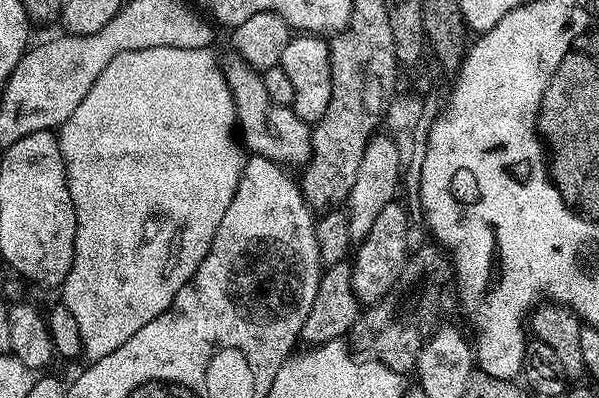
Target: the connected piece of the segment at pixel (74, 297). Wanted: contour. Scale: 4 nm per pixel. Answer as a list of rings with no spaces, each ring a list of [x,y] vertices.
[[[143,48],[135,52],[123,52],[103,68],[99,80],[91,84],[91,92],[83,96],[83,104],[67,116],[67,120],[59,127],[61,155],[65,161],[65,179],[71,192],[71,200],[75,208],[75,260],[71,264],[71,272],[65,278],[63,287],[63,303],[75,316],[79,324],[79,336],[82,340],[81,353],[89,362],[97,362],[103,356],[111,356],[115,348],[127,344],[143,324],[151,324],[155,316],[159,316],[175,300],[179,288],[186,286],[195,276],[203,256],[211,248],[211,240],[215,240],[215,232],[219,228],[219,220],[227,212],[227,204],[231,204],[231,196],[235,196],[235,188],[241,182],[241,173],[247,158],[243,153],[242,143],[238,138],[237,113],[225,74],[221,71],[219,58],[213,55],[212,49],[203,48]]]

